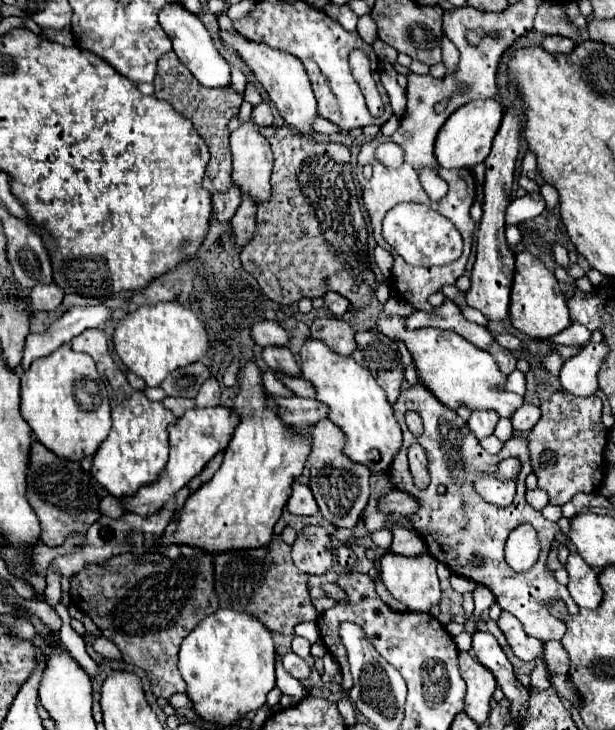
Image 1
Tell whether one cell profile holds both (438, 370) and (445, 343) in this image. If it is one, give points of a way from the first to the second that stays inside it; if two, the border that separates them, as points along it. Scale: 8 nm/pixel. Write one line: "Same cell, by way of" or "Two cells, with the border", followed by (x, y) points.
Same cell, by way of (447, 358)

